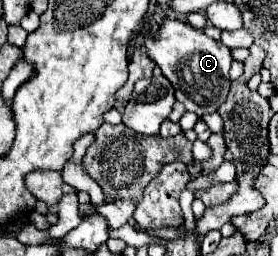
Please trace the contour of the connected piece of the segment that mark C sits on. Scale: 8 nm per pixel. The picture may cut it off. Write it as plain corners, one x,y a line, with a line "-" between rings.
169,19
159,27
157,41
151,41
149,35
145,37
145,47
149,51
149,57
173,83
175,97
185,105
187,111
193,111
197,115
215,113
219,105
227,99
231,89
231,49
225,47
221,41
207,37
203,31
189,27
179,19

